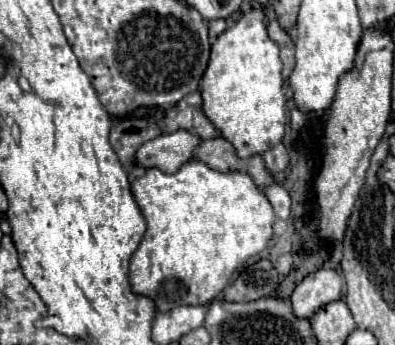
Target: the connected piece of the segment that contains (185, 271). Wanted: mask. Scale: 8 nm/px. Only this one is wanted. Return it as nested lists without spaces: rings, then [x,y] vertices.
[[[201,161],[183,165],[177,173],[169,175],[153,167],[131,183],[133,197],[147,221],[147,231],[131,255],[131,287],[135,293],[147,295],[155,301],[161,313],[179,305],[207,305],[229,284],[234,273],[249,257],[267,249],[273,239],[275,211],[265,193],[255,181],[241,171],[215,171]]]

